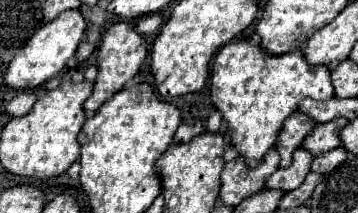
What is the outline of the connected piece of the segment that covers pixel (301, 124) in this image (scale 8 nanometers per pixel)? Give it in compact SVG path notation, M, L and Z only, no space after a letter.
M296 111L292 113L292 117L286 119L282 131L280 131L280 137L278 137L278 151L280 151L280 167L290 167L292 163L292 153L302 145L302 139L306 139L306 135L312 133L316 125L312 123L312 119L308 119L308 115Z

